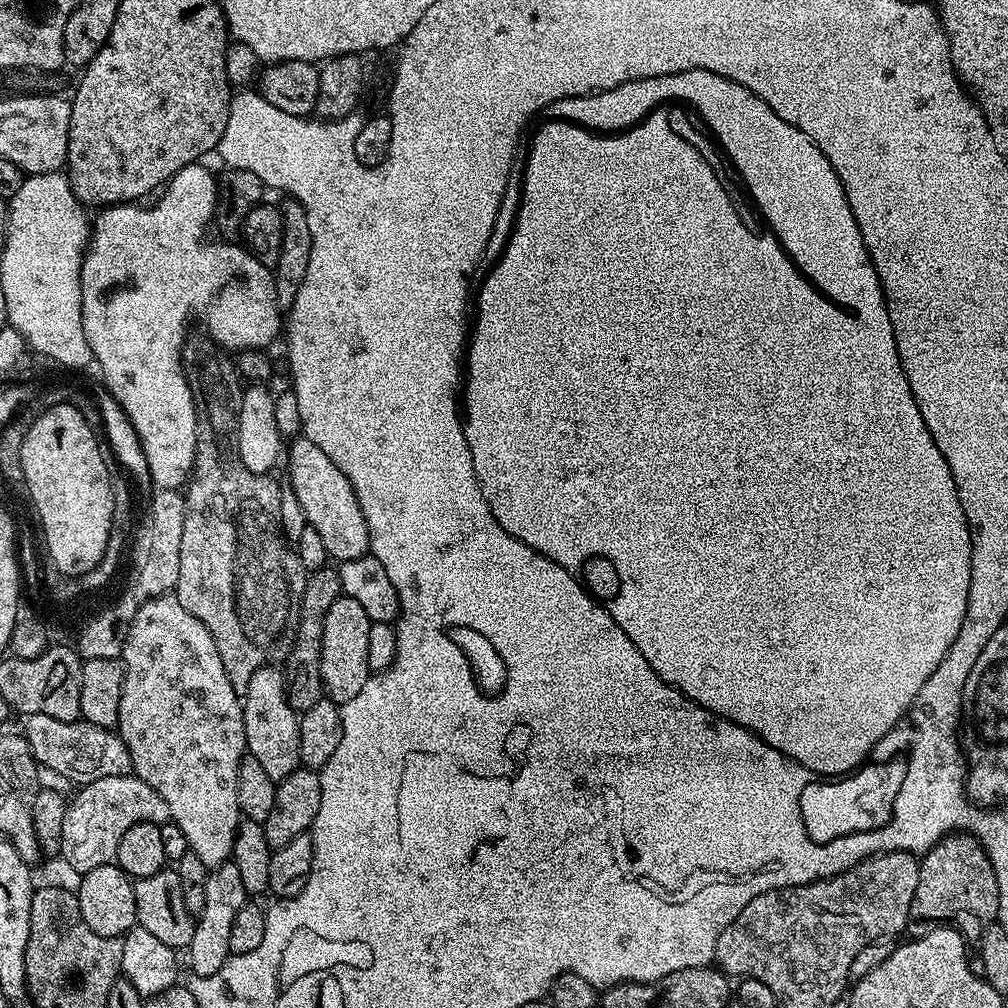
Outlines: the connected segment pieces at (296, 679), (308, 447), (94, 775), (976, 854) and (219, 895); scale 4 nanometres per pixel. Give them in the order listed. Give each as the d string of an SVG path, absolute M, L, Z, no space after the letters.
M325 566L313 571L305 582L296 641L292 647L292 652L288 655L286 667L283 669L286 698L297 714L310 710L310 706L318 706L318 702L325 699L322 670L320 669L320 663L322 662L322 630L330 606L334 606L334 602L340 595L342 595L340 573L335 567Z
M296 438L289 444L292 445L289 448L287 445L286 448L286 460L288 456L287 485L292 487L294 494L298 494L298 504L302 506L302 514L306 514L308 527L318 532L329 557L333 561L336 559L336 562L343 562L369 555L370 534L366 526L366 518L362 514L362 506L358 502L358 498L352 489L352 483L348 481L346 474L342 474L342 470L338 470L338 466L334 466L334 462L330 462L330 458L326 458L325 452L318 446L314 446L314 442Z
M34 714L23 723L22 735L28 739L37 765L62 774L73 785L83 786L98 782L98 778L118 778L132 772L130 750L126 750L126 742L111 728L94 726L83 718L74 722L58 722L58 718L50 718L46 714Z
M953 834L944 837L930 851L923 853L920 860L918 887L914 890L914 902L910 902L910 914L908 915L913 925L917 924L920 930L953 928L954 931L963 935L965 941L976 942L990 925L997 923L999 915L998 878L979 840L967 834Z
M226 862L209 871L208 881L204 887L204 905L198 913L194 938L186 949L188 960L192 963L192 976L209 976L222 970L230 955L230 930L234 927L234 918L245 903L246 893L236 864Z

